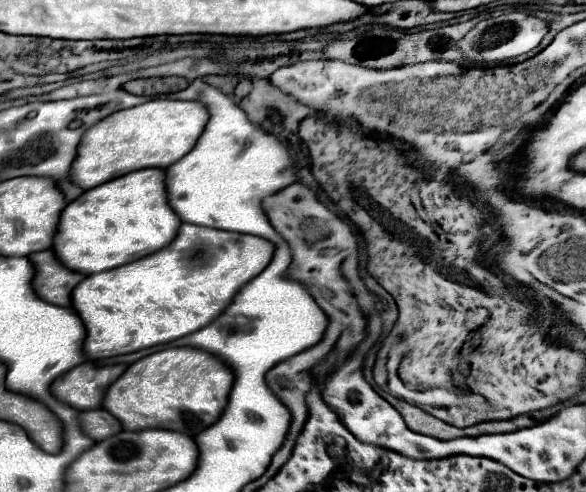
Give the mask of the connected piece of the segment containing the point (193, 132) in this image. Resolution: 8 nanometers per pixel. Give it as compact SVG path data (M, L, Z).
M156 98L134 108L118 110L84 132L70 168L70 180L82 190L90 190L134 170L168 168L192 150L206 122L208 110L200 102Z

